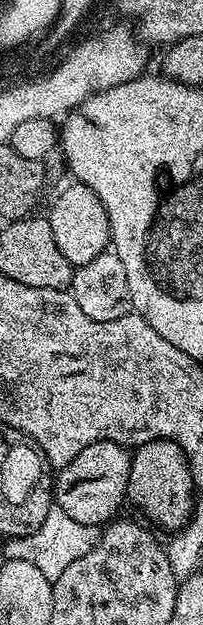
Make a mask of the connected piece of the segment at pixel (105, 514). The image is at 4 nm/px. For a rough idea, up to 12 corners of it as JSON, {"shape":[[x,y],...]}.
{"shape":[[101,439],[55,475],[56,506],[100,528],[126,502],[131,455]]}

